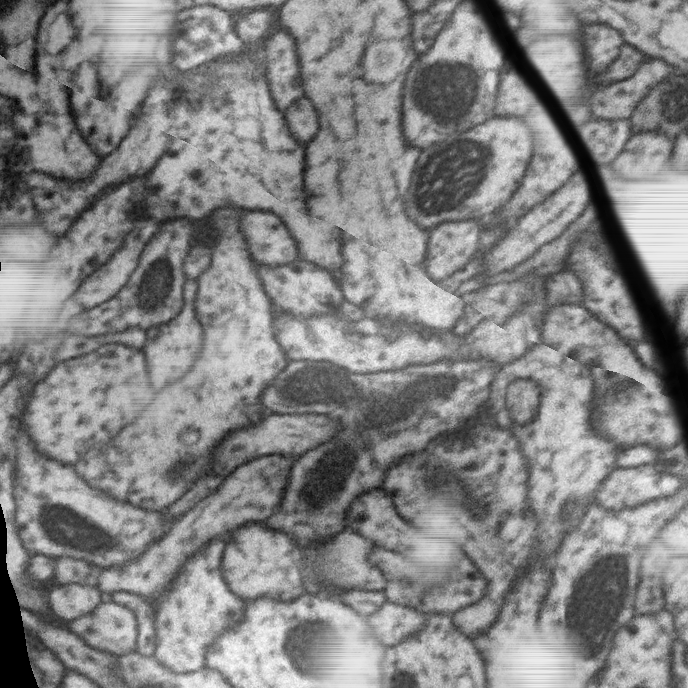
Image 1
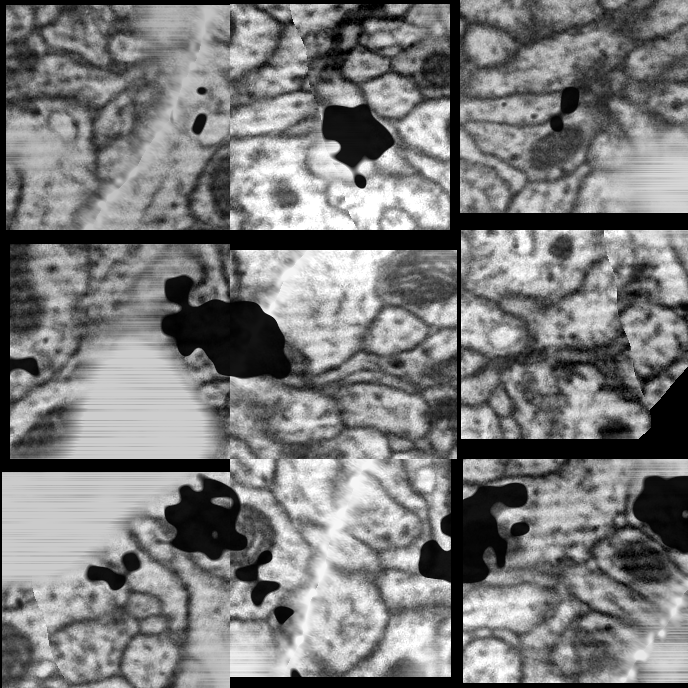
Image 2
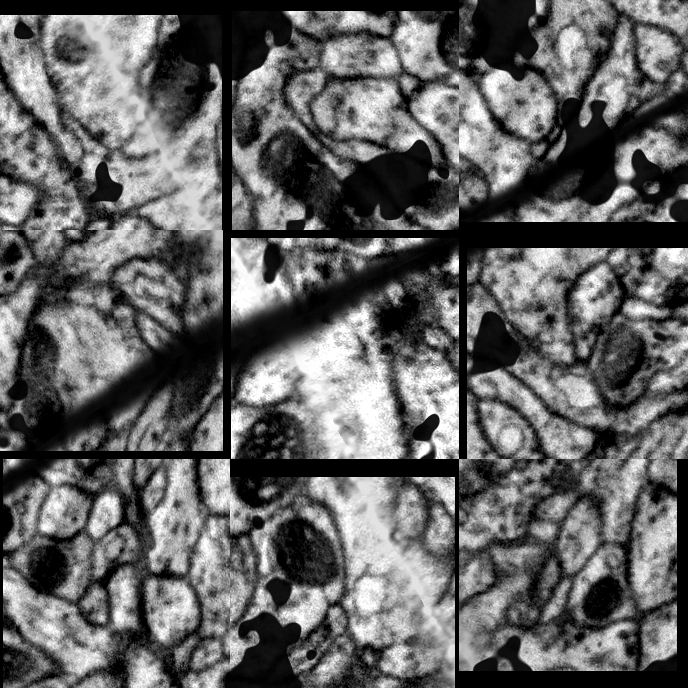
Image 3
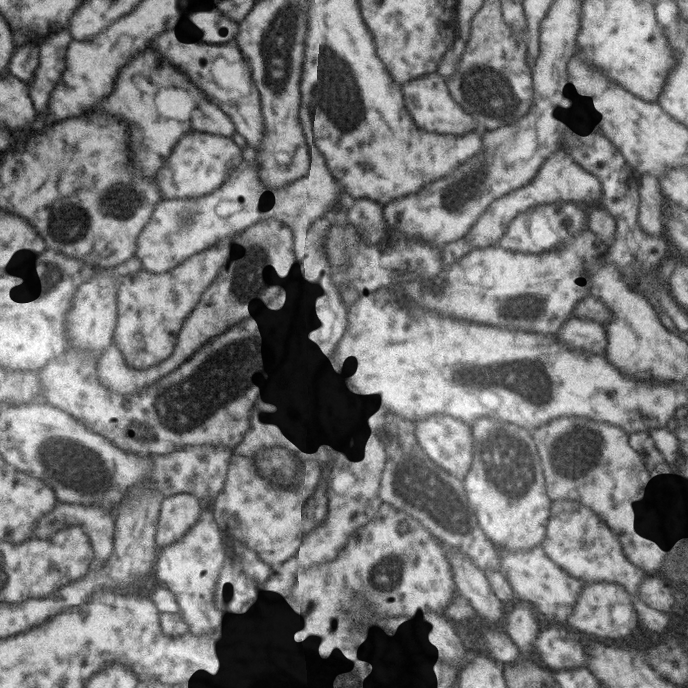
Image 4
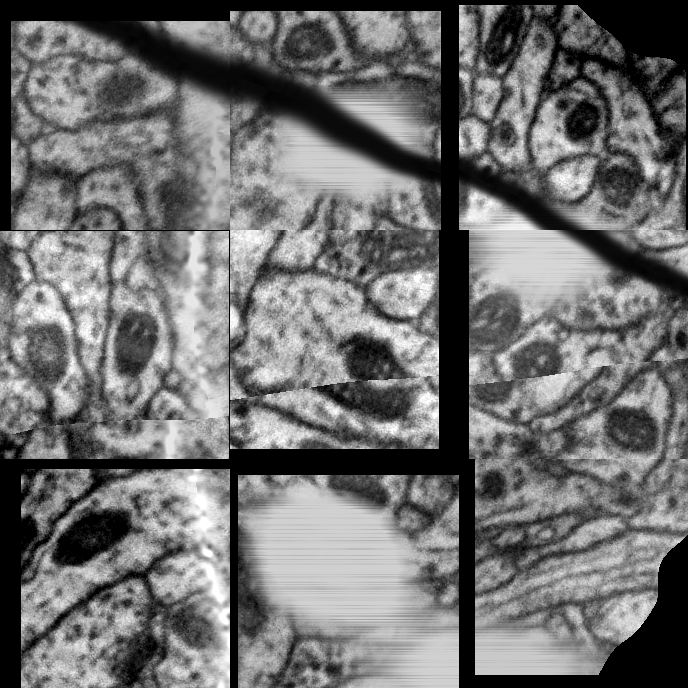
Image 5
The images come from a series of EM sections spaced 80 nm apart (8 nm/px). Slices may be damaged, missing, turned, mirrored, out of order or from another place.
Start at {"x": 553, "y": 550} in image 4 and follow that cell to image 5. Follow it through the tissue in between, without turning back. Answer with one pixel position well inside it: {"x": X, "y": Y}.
{"x": 592, "y": 296}

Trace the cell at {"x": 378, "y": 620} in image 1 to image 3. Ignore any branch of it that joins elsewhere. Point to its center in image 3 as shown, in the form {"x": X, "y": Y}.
{"x": 366, "y": 57}

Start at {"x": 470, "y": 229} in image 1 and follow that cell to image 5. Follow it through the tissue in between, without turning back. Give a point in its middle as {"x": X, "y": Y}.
{"x": 407, "y": 293}

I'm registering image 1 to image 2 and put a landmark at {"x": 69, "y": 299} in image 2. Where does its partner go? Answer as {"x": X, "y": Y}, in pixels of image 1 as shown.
{"x": 526, "y": 485}

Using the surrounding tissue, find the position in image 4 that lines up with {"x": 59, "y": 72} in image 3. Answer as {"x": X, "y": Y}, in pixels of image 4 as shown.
{"x": 10, "y": 588}

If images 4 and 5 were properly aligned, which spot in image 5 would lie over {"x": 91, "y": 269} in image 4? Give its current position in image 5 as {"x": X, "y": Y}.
{"x": 0, "y": 255}

